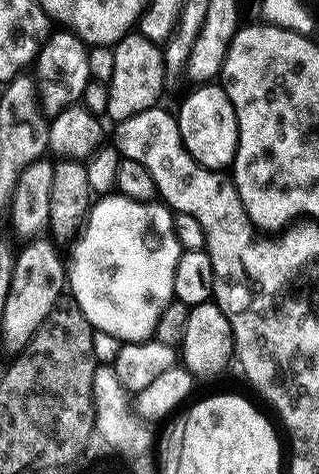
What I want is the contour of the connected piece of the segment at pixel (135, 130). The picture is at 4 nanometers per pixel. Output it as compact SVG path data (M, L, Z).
M164 106L148 108L126 120L116 121L111 140L118 152L126 160L143 162L147 170L151 170L151 178L155 178L157 195L173 212L191 214L199 226L211 226L215 222L215 212L237 210L233 208L237 187L224 171L216 168L205 168L183 146L183 138L179 134L176 115L168 112Z

